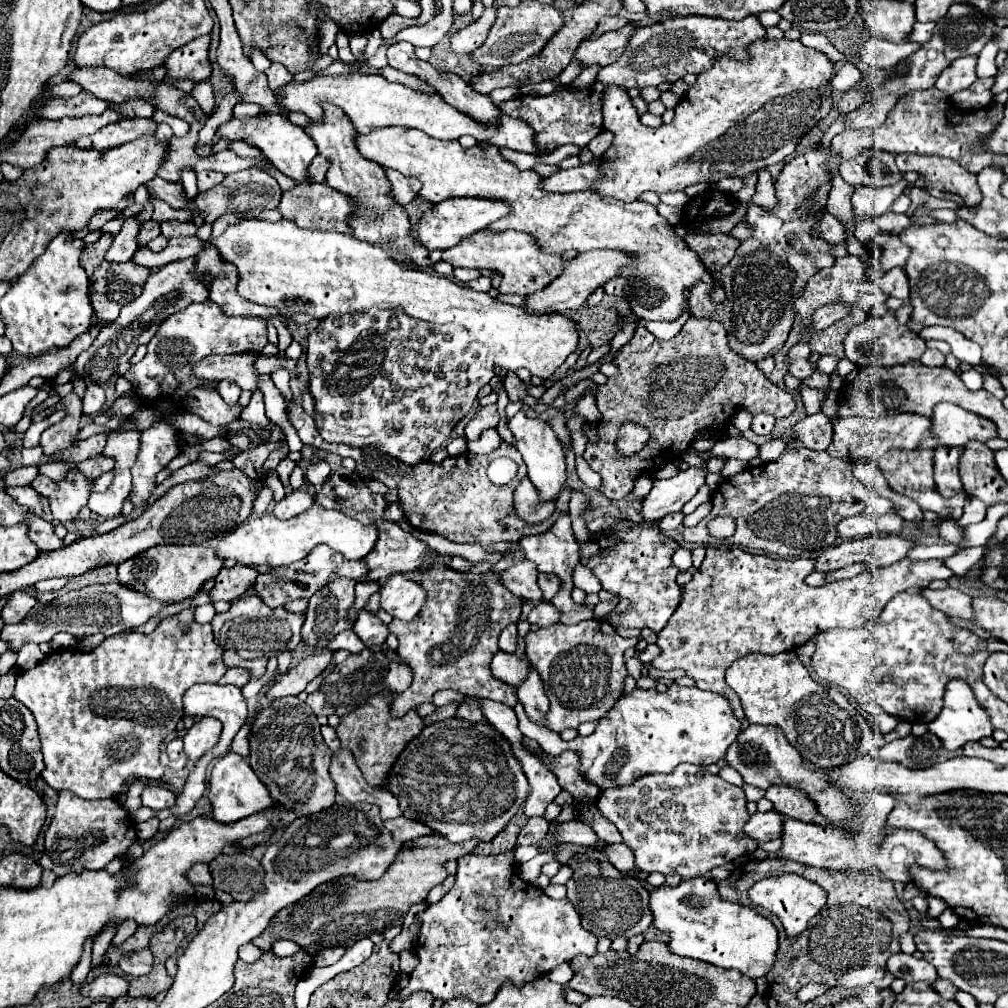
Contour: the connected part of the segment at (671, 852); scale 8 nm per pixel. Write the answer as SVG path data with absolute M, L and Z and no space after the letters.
M679 764L671 774L647 774L635 780L631 786L605 788L597 796L597 810L609 822L617 826L623 842L635 854L635 866L647 874L661 872L665 876L679 874L683 880L705 876L711 868L733 862L739 856L747 856L757 850L759 842L751 840L743 832L743 824L749 820L745 792L719 776L711 774L703 766Z

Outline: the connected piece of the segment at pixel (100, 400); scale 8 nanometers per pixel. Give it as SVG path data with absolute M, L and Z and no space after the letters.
M89 384L83 398L83 414L95 416L105 406L105 390L99 384Z

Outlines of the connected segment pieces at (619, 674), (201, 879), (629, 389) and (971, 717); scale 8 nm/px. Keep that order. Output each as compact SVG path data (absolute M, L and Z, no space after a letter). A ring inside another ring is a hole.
M585 620L575 626L557 622L535 632L529 630L525 636L525 658L539 672L551 702L547 728L563 732L565 728L579 728L589 720L601 720L623 694L627 676L623 652L637 642L637 638L619 636L605 620Z
M195 864L191 870L189 870L189 880L193 884L209 884L212 885L211 874L209 874L209 868L205 864Z
M691 316L681 328L681 332L671 340L659 340L645 326L639 326L633 340L621 348L619 356L615 358L615 364L619 366L619 374L609 378L605 386L599 386L599 394L597 394L597 408L603 414L601 422L597 424L599 444L597 446L589 444L583 454L587 464L603 478L601 492L609 500L625 498L633 488L635 476L639 476L641 472L651 470L651 466L655 470L667 460L675 460L675 456L681 454L677 446L677 442L681 442L679 438L693 440L697 428L709 430L713 434L723 434L723 428L727 426L727 422L735 414L735 408L739 406L747 406L751 414L769 412L775 418L785 418L795 410L795 402L791 394L777 388L757 368L755 362L743 360L729 348L727 334L723 332L723 324L715 320L707 320L707 318L699 320ZM627 420L631 420L633 424L639 424L641 428L649 428L651 432L651 441L635 456L619 456L619 452L615 452L615 436L619 432L619 426Z
M951 680L945 690L945 706L943 706L941 714L929 724L929 732L939 736L947 750L955 752L969 740L979 740L983 736L991 736L993 726L991 726L989 712L977 702L971 686L965 684L963 680Z

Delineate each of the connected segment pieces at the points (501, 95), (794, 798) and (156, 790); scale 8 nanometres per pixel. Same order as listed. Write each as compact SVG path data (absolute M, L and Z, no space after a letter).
M497 88L495 92L489 94L489 98L493 100L493 104L501 104L509 98L515 98L519 94L519 88Z
M771 786L771 788L767 788L765 798L773 802L773 808L777 812L781 812L783 816L795 818L795 820L811 822L815 818L815 814L817 814L815 804L811 804L811 800L807 800L807 796L803 796L799 792L799 788Z
M147 784L143 794L143 804L153 808L153 810L161 810L161 808L173 808L175 806L175 794L171 790L167 790L165 786L153 786Z

